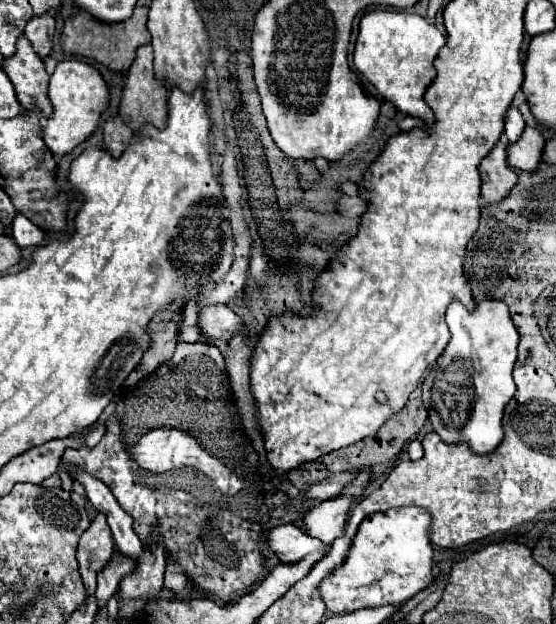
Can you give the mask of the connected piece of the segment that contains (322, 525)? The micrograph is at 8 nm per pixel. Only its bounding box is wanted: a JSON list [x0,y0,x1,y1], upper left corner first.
[305,474,369,542]

